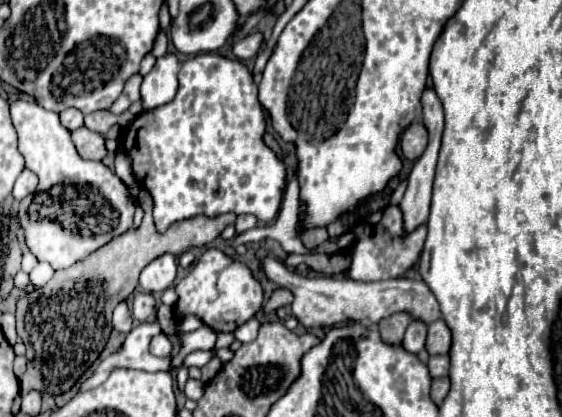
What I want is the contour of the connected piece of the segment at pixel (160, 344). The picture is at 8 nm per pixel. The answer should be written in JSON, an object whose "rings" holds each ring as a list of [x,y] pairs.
{"rings":[[[159,333],[157,337],[153,337],[149,351],[155,357],[169,357],[171,351],[173,351],[173,343],[171,343],[171,339],[165,333]]]}

